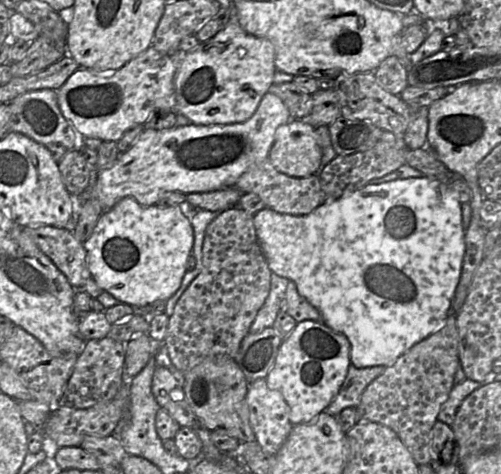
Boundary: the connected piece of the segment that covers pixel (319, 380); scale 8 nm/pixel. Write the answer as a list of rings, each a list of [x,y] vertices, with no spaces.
[[[305,320],[298,322],[291,333],[283,339],[274,365],[265,379],[268,388],[280,392],[288,404],[291,424],[306,424],[331,404],[344,382],[350,364],[350,344],[343,334],[334,331],[323,321]]]

